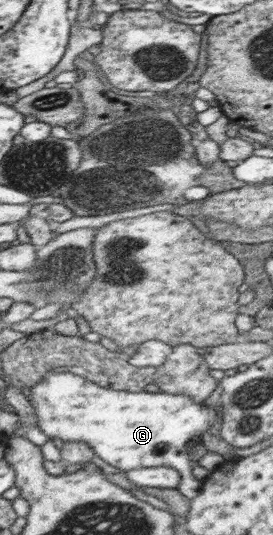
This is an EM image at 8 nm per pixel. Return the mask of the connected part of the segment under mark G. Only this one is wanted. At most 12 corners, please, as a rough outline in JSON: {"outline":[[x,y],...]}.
{"outline":[[68,369],[30,390],[49,440],[122,471],[172,467],[218,413],[184,393],[97,386]]}

